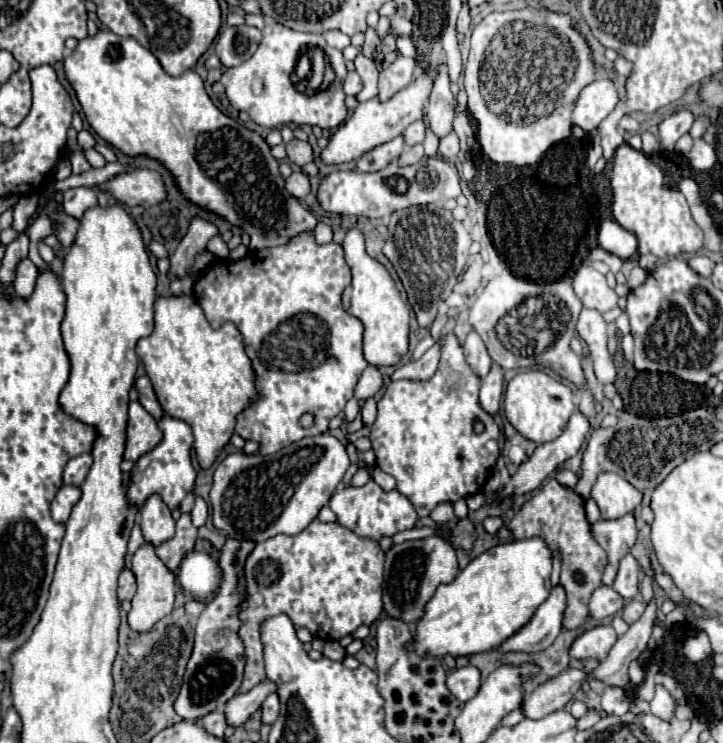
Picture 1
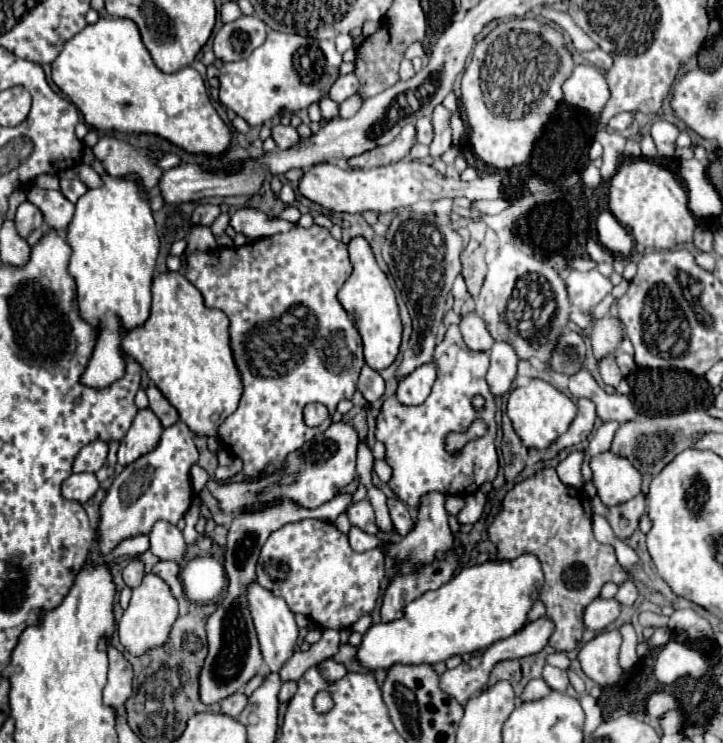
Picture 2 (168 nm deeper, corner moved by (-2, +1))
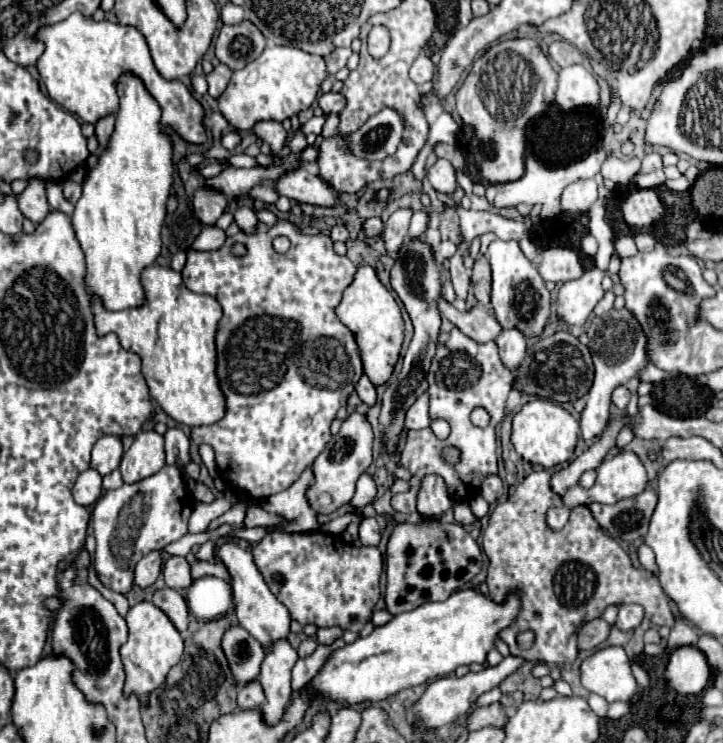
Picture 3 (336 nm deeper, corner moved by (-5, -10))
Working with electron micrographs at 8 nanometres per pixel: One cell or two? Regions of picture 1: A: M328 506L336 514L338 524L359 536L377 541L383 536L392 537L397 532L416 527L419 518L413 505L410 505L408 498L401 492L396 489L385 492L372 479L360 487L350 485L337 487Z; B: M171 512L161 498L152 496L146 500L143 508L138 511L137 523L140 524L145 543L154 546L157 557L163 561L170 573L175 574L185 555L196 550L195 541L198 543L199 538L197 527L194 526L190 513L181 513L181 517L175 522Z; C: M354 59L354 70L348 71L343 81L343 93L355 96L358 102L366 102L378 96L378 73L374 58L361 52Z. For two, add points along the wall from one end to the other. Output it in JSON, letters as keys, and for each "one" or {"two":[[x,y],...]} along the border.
{"A":"one","B":{"two":[[176,522],[173,535],[155,548]]},"C":{"two":[[353,70],[361,81],[361,88],[355,96]]}}

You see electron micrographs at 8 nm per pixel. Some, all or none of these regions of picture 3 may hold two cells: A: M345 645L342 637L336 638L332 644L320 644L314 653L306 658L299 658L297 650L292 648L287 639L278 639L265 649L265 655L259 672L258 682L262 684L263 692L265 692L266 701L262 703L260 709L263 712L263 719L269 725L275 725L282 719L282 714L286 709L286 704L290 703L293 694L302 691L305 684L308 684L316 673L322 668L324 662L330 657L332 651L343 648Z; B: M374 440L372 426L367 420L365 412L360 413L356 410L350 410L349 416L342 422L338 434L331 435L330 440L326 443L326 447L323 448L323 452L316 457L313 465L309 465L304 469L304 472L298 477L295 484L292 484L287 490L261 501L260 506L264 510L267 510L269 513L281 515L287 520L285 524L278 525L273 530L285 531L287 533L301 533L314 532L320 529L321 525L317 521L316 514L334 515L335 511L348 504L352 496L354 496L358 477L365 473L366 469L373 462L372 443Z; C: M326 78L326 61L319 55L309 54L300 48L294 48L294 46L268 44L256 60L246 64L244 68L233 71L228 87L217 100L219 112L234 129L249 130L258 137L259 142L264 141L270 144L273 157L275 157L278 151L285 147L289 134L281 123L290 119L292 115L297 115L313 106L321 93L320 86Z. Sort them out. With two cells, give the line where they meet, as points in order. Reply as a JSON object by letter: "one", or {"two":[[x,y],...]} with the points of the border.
{"A":{"two":[[298,657],[290,672],[290,687],[293,693]]},"B":{"two":[[312,465],[312,483],[303,493],[311,509],[317,513]]},"C":{"two":[[280,123],[274,119],[261,120],[251,128],[251,131]]}}

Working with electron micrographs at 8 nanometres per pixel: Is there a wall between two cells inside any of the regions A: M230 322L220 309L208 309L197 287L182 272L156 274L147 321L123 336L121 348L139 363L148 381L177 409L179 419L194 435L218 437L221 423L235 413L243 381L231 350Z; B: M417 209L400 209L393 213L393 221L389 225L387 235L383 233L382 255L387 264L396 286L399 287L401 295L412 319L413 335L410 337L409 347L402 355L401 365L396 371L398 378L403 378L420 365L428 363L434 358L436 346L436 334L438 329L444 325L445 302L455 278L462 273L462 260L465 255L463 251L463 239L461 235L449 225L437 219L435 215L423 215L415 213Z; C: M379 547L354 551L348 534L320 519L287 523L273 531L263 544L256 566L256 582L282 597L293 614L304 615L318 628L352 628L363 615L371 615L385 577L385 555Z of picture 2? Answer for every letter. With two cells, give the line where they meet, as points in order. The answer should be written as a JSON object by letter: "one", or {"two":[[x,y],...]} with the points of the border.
{"A":"one","B":"one","C":"one"}

